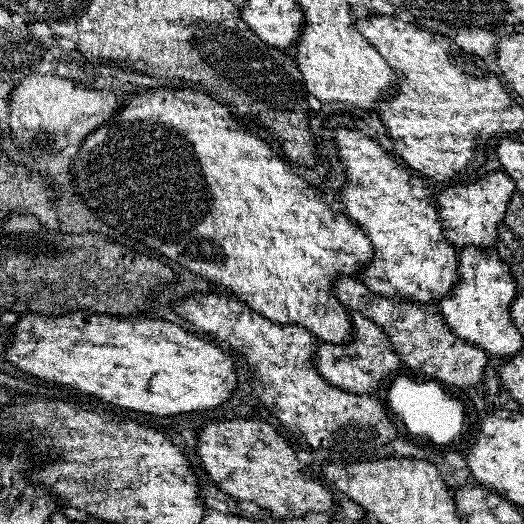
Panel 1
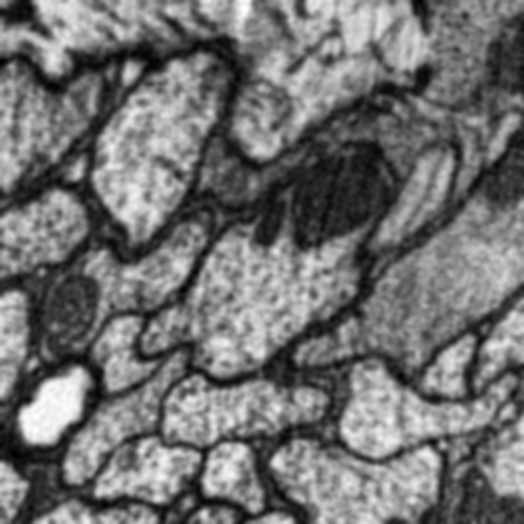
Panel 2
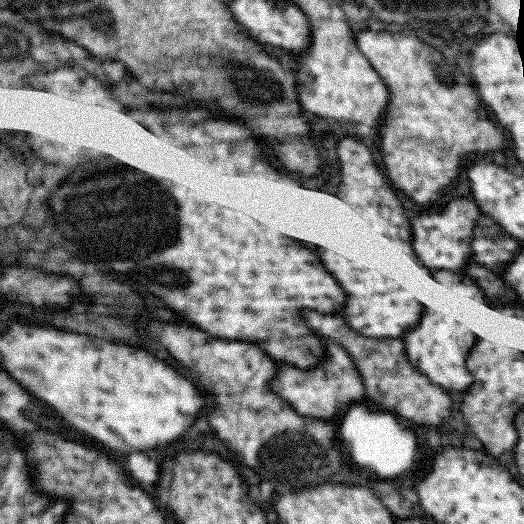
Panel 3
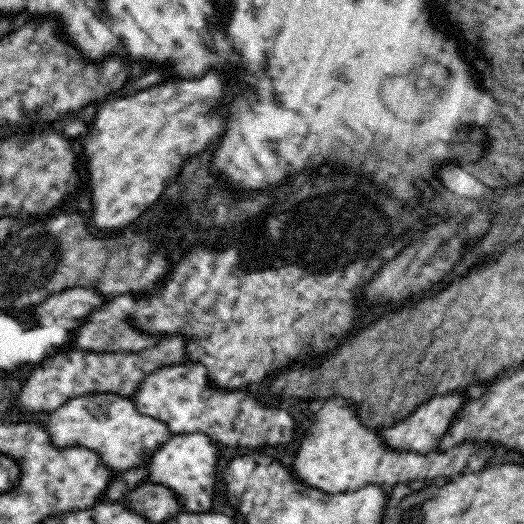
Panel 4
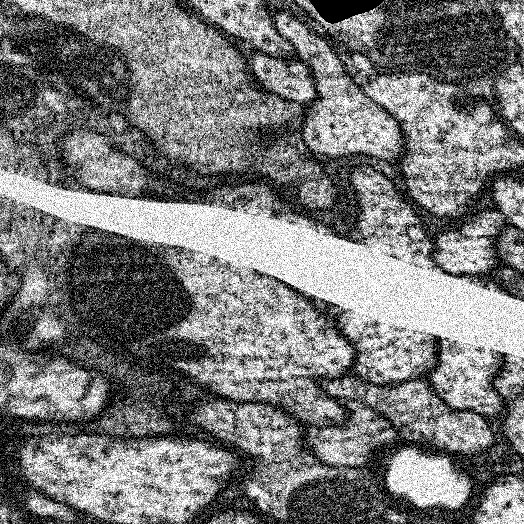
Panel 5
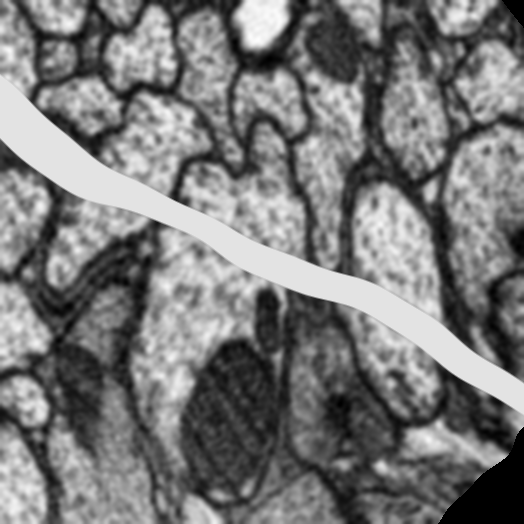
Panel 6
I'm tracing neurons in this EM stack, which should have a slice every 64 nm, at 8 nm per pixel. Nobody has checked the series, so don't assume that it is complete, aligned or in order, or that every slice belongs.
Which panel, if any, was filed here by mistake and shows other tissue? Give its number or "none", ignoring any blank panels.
none

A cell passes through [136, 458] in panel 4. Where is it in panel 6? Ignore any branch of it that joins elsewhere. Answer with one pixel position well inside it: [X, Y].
[148, 57]

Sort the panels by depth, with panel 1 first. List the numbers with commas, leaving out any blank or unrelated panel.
1, 6, 3, 5, 2, 4

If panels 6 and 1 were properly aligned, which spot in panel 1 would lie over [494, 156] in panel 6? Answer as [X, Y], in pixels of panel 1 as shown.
[176, 511]

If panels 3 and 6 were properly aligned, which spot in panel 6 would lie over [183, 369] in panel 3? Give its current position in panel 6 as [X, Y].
[343, 206]

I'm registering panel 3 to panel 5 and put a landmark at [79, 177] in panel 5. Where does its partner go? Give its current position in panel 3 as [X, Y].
[66, 153]

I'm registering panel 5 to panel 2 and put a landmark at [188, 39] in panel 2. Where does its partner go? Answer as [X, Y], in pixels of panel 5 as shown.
[20, 476]

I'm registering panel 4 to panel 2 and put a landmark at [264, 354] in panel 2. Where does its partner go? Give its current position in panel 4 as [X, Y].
[262, 365]

